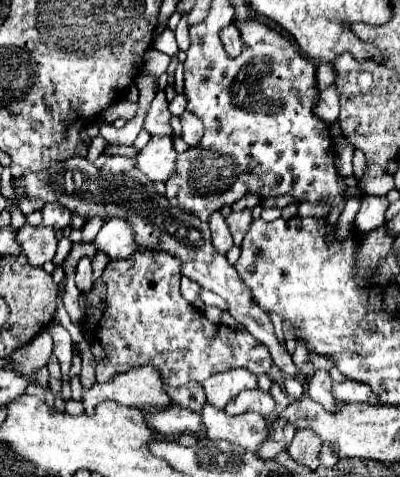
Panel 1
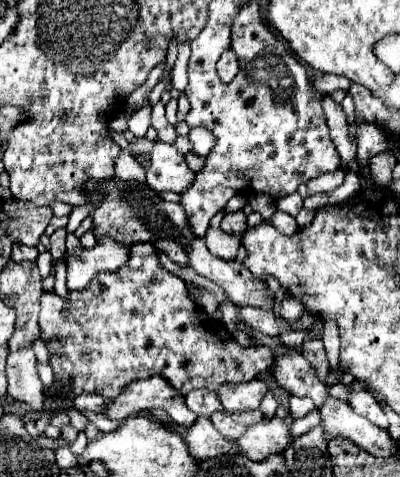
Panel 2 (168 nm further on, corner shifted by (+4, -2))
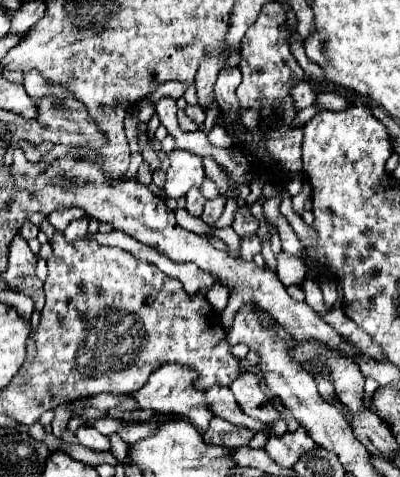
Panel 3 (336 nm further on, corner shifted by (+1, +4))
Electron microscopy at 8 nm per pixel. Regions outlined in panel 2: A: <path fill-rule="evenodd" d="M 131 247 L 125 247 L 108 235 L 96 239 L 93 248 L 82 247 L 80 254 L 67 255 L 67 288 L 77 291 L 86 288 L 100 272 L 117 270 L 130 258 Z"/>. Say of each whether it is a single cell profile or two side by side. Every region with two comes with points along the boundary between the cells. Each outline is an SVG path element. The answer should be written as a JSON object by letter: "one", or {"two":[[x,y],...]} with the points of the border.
{"A":"one"}

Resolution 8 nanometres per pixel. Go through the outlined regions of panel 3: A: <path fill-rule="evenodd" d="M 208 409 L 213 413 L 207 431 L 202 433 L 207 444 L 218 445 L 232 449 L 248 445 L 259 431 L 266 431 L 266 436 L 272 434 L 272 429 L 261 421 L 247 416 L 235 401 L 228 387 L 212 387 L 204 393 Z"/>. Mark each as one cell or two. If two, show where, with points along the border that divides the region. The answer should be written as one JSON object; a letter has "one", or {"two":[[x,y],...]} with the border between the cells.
{"A":{"two":[[214,416],[217,415],[237,425],[249,427],[255,433]]}}

